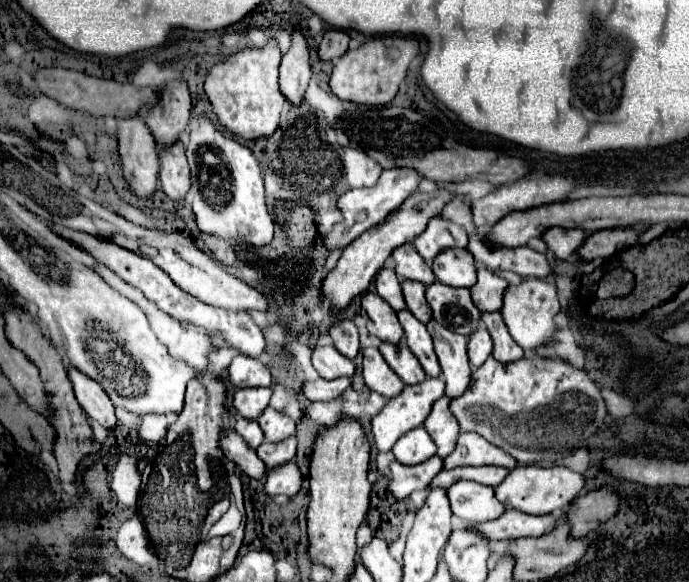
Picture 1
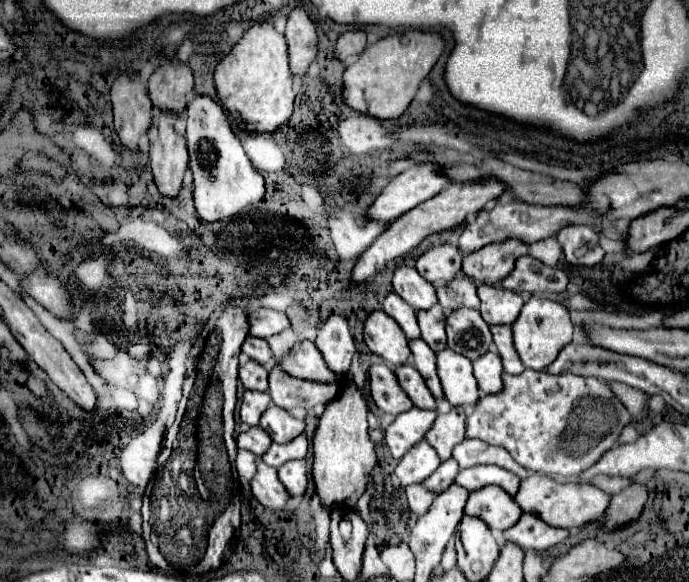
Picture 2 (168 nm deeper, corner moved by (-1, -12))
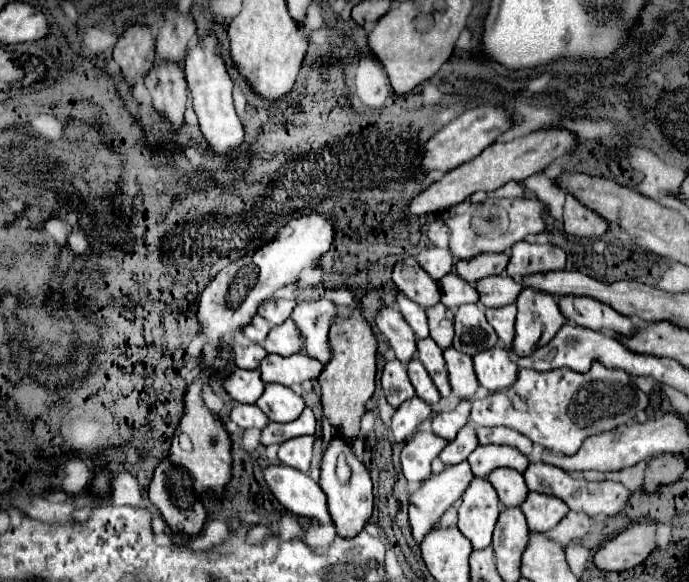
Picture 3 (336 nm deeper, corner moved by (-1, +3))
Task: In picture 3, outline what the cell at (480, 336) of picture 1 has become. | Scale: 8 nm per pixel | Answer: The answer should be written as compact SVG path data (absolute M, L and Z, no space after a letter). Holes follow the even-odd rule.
M501 346L487 348L487 352L475 354L473 364L479 384L493 392L509 388L517 378L517 364L509 356L509 352Z

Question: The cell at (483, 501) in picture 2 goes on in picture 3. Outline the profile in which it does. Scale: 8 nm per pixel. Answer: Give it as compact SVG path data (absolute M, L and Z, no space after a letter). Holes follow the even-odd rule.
M499 468L499 470L493 470L487 480L491 482L491 486L495 488L497 496L499 496L499 502L505 506L505 508L513 508L513 506L519 506L529 490L525 486L525 480L519 472L511 470L511 468Z

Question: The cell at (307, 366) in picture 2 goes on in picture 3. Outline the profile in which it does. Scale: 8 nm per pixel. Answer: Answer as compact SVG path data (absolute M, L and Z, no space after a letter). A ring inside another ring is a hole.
M287 318L283 324L271 328L263 346L267 352L291 356L291 354L295 354L291 350L303 352L303 336L299 336L299 328L295 328L295 322L291 318Z

